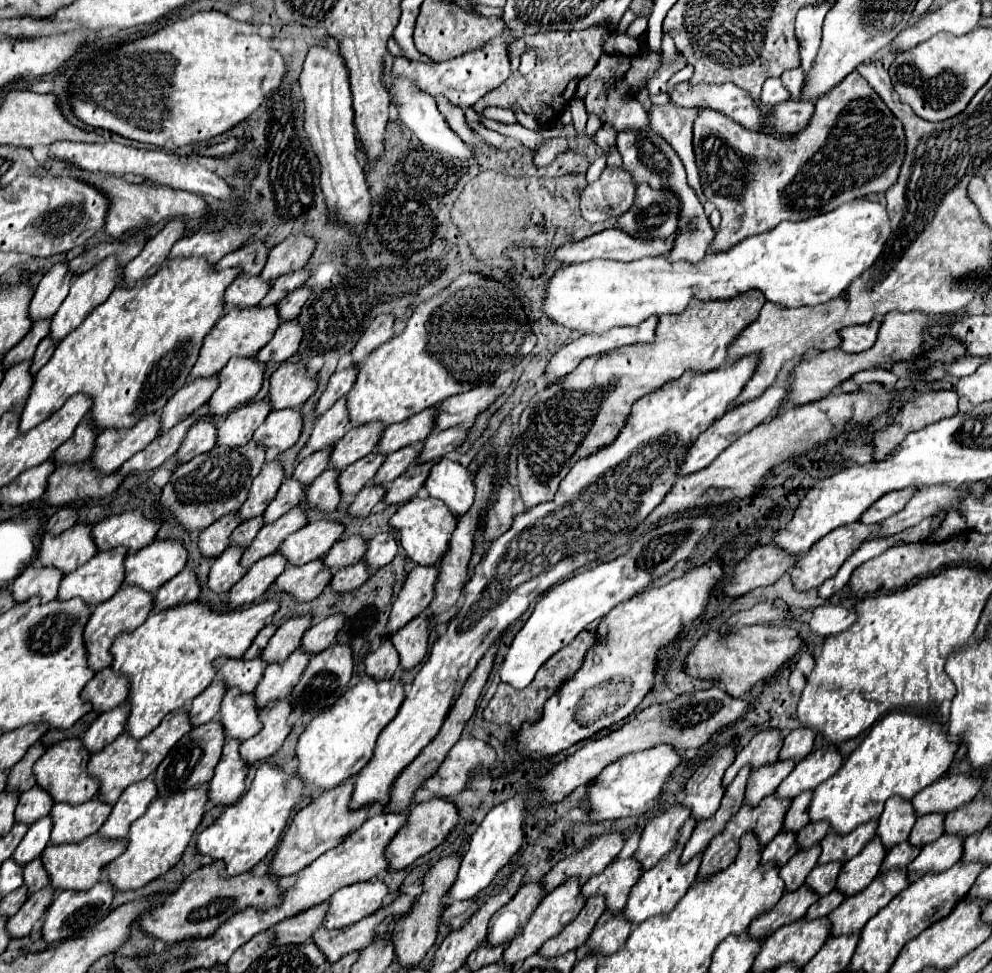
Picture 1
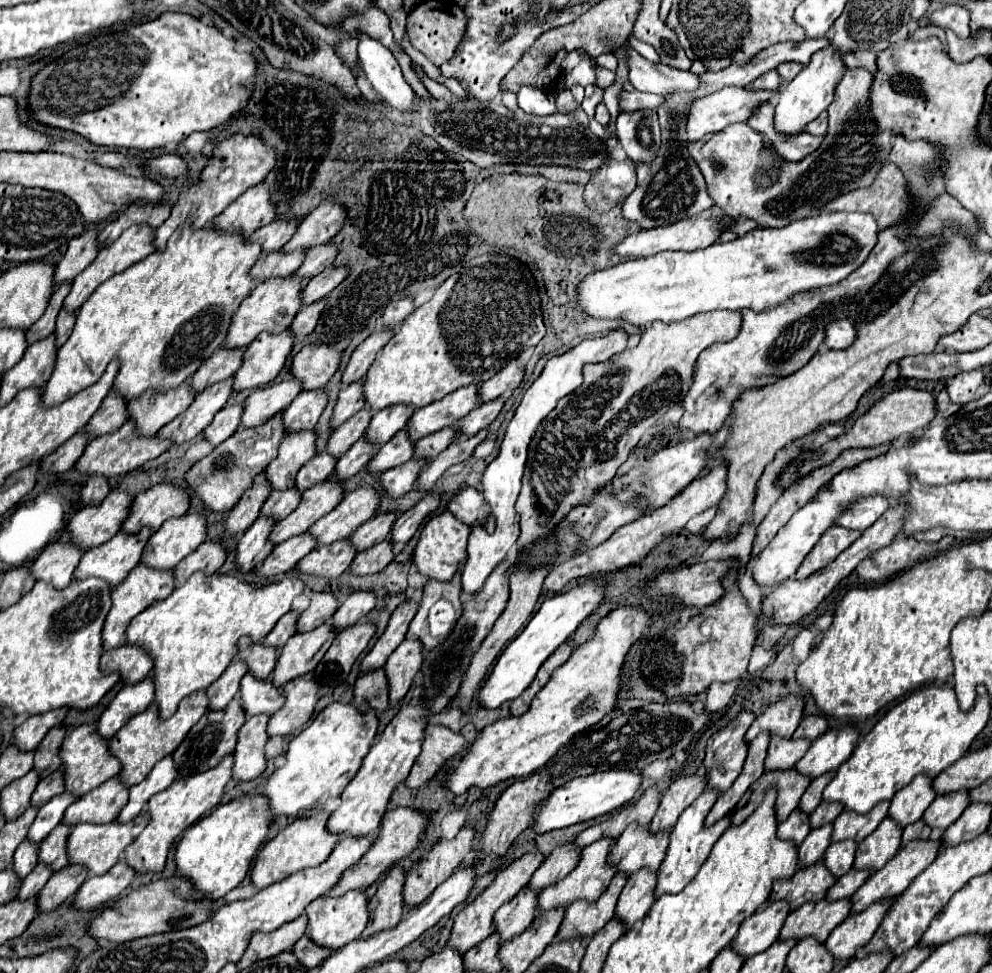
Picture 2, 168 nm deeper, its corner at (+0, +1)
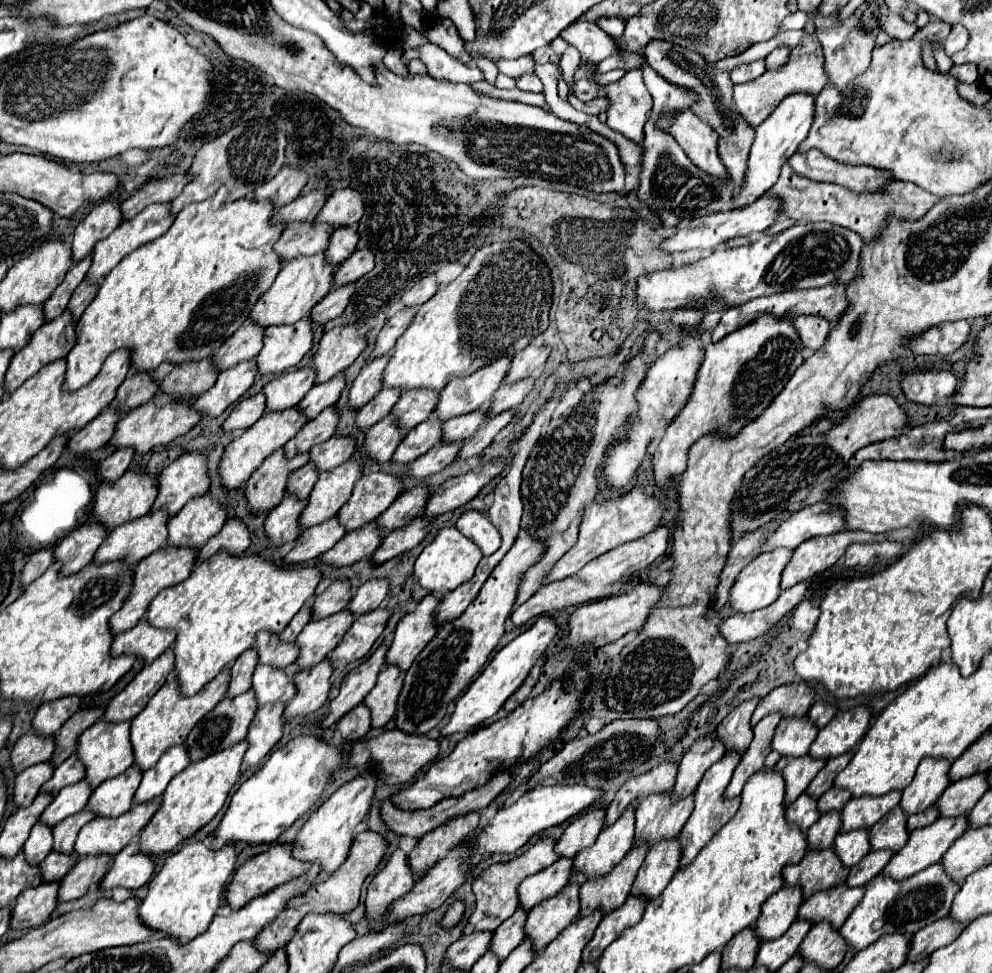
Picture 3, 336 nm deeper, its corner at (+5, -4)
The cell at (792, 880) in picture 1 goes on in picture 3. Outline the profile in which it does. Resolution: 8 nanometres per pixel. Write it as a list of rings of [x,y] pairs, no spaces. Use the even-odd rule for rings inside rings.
[[[827,813],[827,815],[821,815],[819,821],[809,827],[807,831],[807,843],[809,843],[809,851],[813,849],[829,849],[833,845],[833,839],[837,837],[839,833],[839,813]]]

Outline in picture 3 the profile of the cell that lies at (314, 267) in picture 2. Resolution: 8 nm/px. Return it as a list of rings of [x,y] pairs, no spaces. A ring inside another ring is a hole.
[[[339,227],[331,233],[329,237],[329,245],[323,251],[325,253],[325,261],[329,265],[341,265],[353,251],[357,245],[357,231],[353,227]]]

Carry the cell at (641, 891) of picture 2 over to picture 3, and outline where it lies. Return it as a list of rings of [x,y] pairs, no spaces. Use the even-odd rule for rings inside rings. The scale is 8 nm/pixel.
[[[673,839],[673,843],[665,843],[665,847],[653,847],[653,851],[647,853],[631,887],[631,895],[641,897],[645,901],[655,899],[669,885],[675,871],[677,871],[677,839]]]

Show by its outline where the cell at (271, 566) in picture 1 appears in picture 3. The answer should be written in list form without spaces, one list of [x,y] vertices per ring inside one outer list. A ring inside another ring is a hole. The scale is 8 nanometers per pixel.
[[[333,517],[321,525],[309,527],[297,537],[293,549],[283,557],[283,563],[295,565],[295,563],[315,559],[321,553],[329,551],[343,535],[345,535],[345,529],[341,529],[341,525],[337,523],[337,517]]]

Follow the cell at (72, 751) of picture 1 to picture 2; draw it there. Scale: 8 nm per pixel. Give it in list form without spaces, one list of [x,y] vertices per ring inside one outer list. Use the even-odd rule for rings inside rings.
[[[82,724],[78,728],[72,728],[62,744],[60,750],[60,758],[64,762],[64,778],[66,778],[66,792],[84,796],[90,790],[98,788],[102,782],[114,778],[120,774],[122,770],[122,762],[118,762],[112,754],[110,754],[110,740],[102,738],[98,734],[98,726],[96,724]]]

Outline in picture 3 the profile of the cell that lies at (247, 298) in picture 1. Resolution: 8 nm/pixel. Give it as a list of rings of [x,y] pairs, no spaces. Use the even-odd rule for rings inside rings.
[[[293,223],[281,235],[281,239],[273,245],[273,251],[281,257],[281,261],[291,261],[299,255],[315,255],[325,249],[329,241],[329,225],[313,225],[313,223]]]

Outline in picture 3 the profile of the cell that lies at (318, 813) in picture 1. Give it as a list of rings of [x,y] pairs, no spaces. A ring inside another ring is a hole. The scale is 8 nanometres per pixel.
[[[275,843],[275,845],[269,847],[269,851],[263,851],[263,853],[255,855],[255,857],[251,857],[247,863],[243,863],[235,871],[235,875],[233,875],[233,879],[231,879],[229,887],[227,887],[227,903],[229,903],[229,907],[239,909],[249,899],[253,899],[253,897],[257,897],[261,893],[267,893],[273,887],[283,885],[283,883],[287,883],[287,881],[291,881],[295,877],[301,877],[309,869],[311,869],[309,861],[299,861],[299,859],[293,857],[293,845],[289,845],[289,843]]]

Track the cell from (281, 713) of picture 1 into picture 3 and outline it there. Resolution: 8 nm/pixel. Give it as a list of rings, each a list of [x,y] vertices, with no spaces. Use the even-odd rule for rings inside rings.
[[[323,659],[319,665],[315,665],[311,669],[295,673],[293,681],[295,681],[297,693],[287,703],[283,719],[291,721],[293,717],[299,717],[299,715],[305,717],[305,715],[321,709],[323,703],[327,701],[327,695],[331,689],[331,683],[329,683],[331,673],[333,673],[333,667],[331,667],[331,663],[327,663],[327,659]]]

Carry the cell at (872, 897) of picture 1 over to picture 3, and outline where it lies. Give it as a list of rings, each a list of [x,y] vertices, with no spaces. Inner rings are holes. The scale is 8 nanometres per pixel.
[[[963,815],[963,817],[955,817],[955,819],[943,819],[943,817],[939,817],[939,819],[937,819],[935,823],[931,823],[929,827],[923,827],[923,829],[913,831],[913,833],[909,835],[907,845],[905,845],[899,853],[893,855],[893,859],[883,867],[881,875],[891,877],[893,881],[901,881],[901,879],[907,879],[907,877],[915,875],[915,873],[927,869],[929,865],[933,865],[933,863],[937,863],[937,861],[941,859],[941,855],[951,847],[951,843],[953,843],[957,837],[961,837],[961,835],[967,831],[967,827],[969,827],[969,825],[967,825],[967,817]]]

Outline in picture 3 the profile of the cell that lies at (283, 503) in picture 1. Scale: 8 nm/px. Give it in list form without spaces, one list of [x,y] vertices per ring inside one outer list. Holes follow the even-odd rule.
[[[331,437],[309,451],[309,463],[315,465],[319,473],[333,471],[341,463],[349,461],[355,451],[355,441],[351,437]]]

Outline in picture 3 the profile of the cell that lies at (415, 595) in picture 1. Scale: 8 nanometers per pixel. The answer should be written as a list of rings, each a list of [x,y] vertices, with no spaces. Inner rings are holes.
[[[381,643],[381,647],[377,647],[365,663],[361,663],[357,669],[353,669],[343,677],[341,691],[329,703],[329,715],[323,719],[323,727],[337,723],[347,711],[351,711],[357,703],[361,703],[367,697],[367,693],[377,683],[379,671],[385,667],[387,649],[389,649],[387,643]]]

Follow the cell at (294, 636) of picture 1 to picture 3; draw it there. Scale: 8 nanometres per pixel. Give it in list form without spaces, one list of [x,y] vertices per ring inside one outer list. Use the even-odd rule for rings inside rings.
[[[335,581],[331,583],[323,593],[315,595],[313,601],[313,619],[325,619],[333,613],[339,613],[347,607],[351,593],[349,593],[349,583],[347,581]]]

